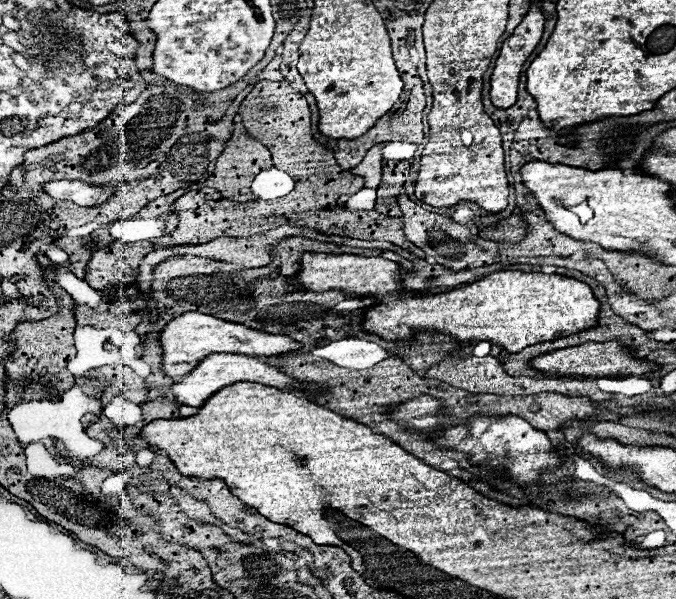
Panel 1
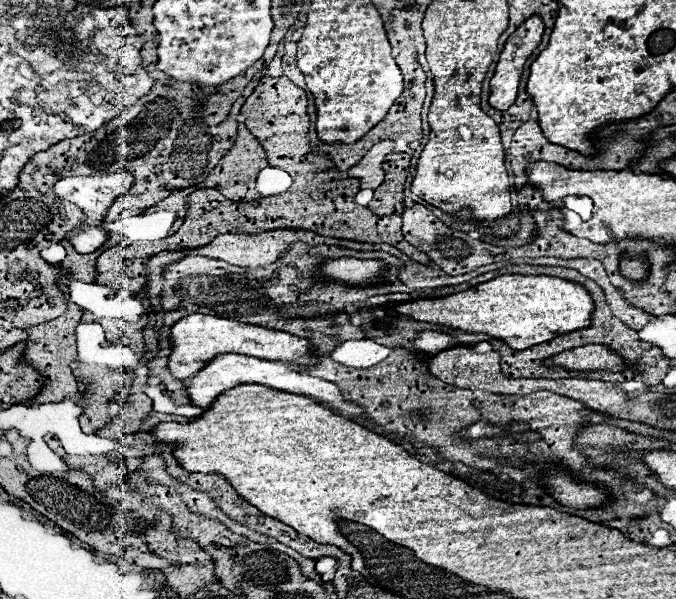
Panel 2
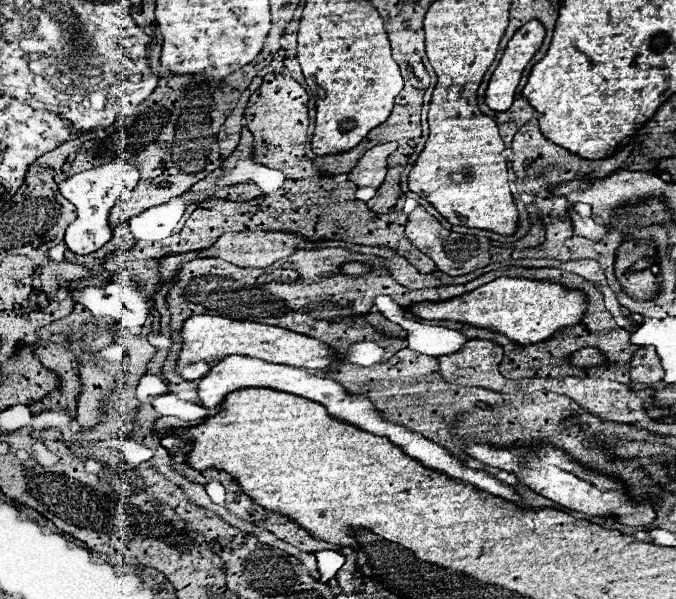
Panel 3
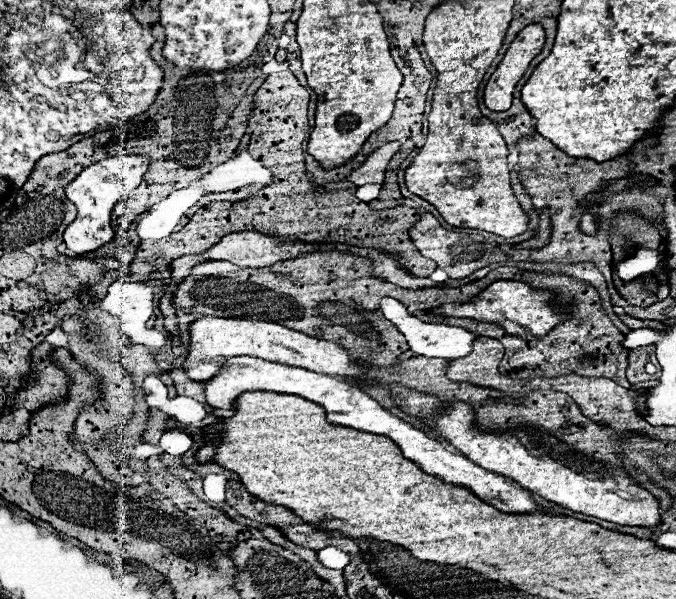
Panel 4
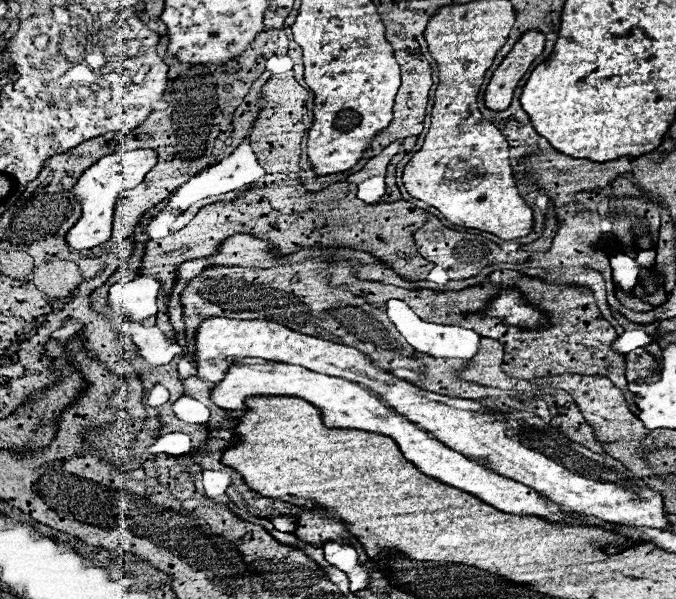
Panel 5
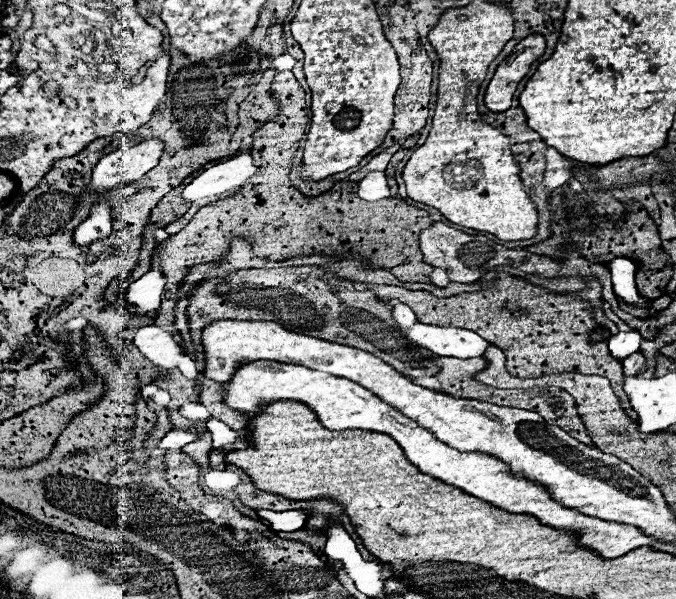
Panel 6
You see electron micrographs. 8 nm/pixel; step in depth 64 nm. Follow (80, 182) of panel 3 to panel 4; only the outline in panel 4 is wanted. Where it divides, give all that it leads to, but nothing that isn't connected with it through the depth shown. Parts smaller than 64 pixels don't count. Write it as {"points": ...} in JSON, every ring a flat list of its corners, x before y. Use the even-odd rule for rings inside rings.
{"points":[[138,154,110,156,82,170,78,178,74,178,66,186,66,196,78,208,76,220,64,232,64,244,68,246,68,250,72,250,74,254,86,254,86,252,98,250,100,246,112,240,112,226,110,226,112,210,122,196,132,192,142,182,142,176,146,174,148,164,150,164,148,156,138,156]]}

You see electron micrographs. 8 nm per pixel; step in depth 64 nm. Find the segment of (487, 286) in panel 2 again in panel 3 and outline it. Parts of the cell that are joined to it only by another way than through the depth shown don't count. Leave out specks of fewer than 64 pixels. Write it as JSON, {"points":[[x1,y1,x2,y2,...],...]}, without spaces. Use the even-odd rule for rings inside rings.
{"points":[[496,278,470,294,446,302,426,302,426,306,412,306,410,310,426,320,456,320,478,328,490,328,508,336,520,346,530,346,534,342,546,340,556,330,576,326,586,310,586,298,582,298,582,294,576,290,566,290,564,286,552,282]]}

